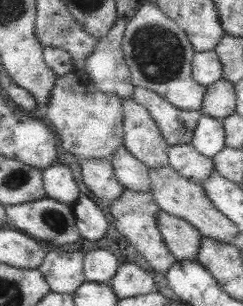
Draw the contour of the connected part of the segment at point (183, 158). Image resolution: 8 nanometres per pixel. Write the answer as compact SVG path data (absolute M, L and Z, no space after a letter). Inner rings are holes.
M192 144L169 146L169 165L202 186L215 170L213 158L200 153Z

